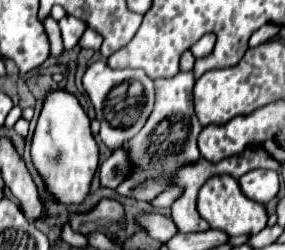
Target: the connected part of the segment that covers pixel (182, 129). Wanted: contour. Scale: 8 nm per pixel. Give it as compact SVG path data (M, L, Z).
M178 72L172 78L160 78L154 82L156 106L144 128L132 140L126 142L130 172L128 178L116 188L118 194L134 196L138 200L150 202L158 194L174 186L174 176L178 170L202 158L196 144L202 126L198 118L194 118L192 86L194 86L192 72Z

